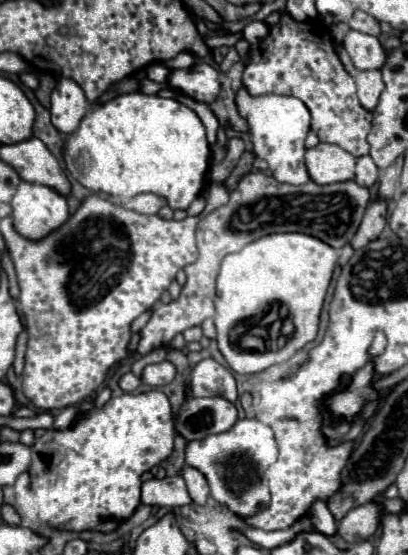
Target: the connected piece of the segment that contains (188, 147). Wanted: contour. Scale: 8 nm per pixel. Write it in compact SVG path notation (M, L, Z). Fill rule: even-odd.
M126 93L126 95L118 95L114 99L110 99L108 103L104 105L96 105L92 107L92 111L82 119L82 125L78 127L78 133L74 133L74 137L68 137L66 139L66 147L62 149L62 155L64 155L64 163L66 163L66 169L68 173L80 181L86 189L90 191L90 195L98 195L100 199L106 199L112 203L112 195L118 195L118 197L136 197L136 195L142 195L142 193L156 193L156 195L162 195L168 199L168 205L172 209L188 209L190 203L200 195L202 187L204 187L204 175L208 171L208 163L210 163L210 145L206 141L206 131L204 131L204 125L202 121L198 119L198 115L188 109L186 105L178 103L176 99L164 99L164 97L158 97L158 95L144 95L144 93Z

